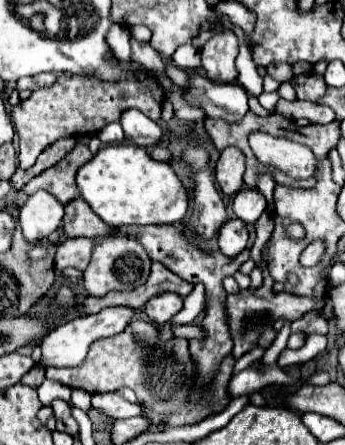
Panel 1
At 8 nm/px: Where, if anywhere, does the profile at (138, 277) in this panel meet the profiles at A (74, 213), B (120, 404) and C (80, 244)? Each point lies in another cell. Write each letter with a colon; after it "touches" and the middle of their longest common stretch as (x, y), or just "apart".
A: touches (107, 234)
B: apart
C: touches (90, 256)

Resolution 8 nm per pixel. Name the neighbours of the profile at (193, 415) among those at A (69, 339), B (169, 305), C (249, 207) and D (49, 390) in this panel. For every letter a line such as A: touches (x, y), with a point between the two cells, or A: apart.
A: touches (90, 345)
B: touches (150, 320)
C: apart
D: touches (58, 381)

